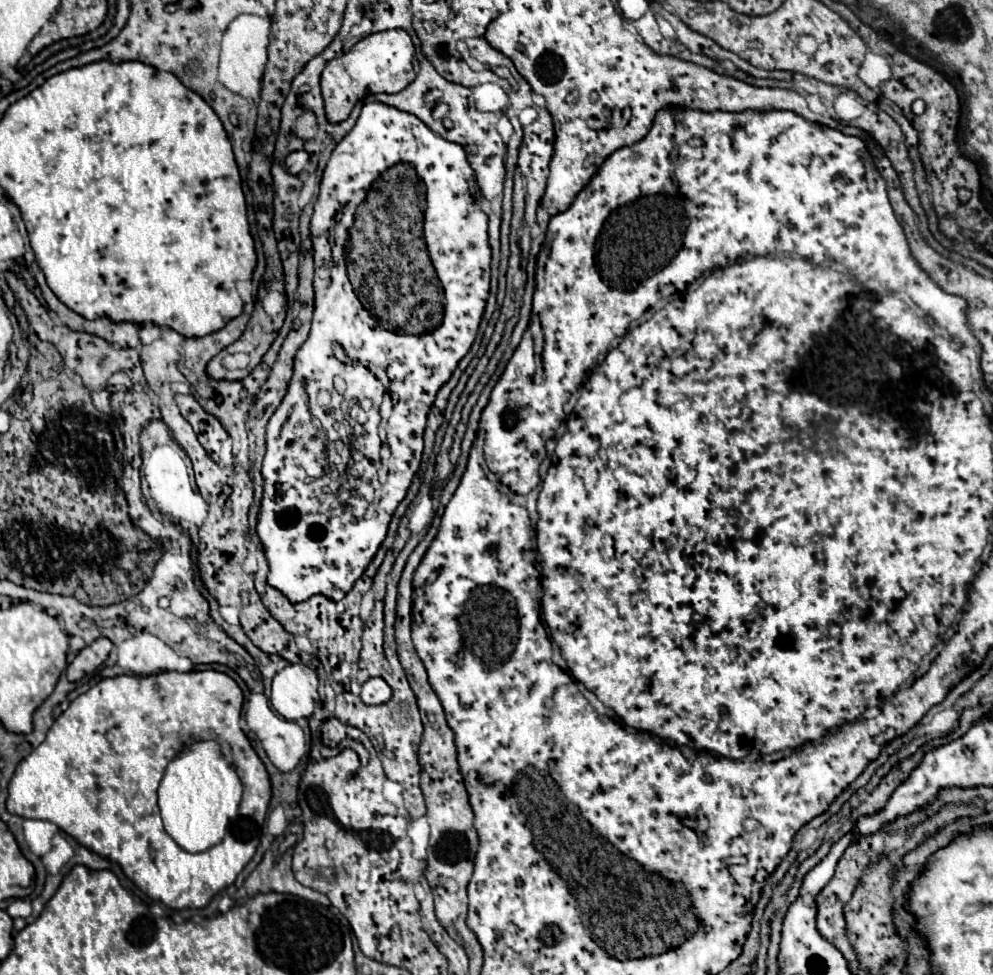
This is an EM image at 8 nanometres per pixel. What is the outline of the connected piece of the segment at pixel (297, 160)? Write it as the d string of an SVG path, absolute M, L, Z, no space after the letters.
M304 150L292 152L292 154L286 158L286 170L288 170L290 174L300 174L302 168L306 166L308 158L310 158L310 156L308 156L308 152L304 152Z

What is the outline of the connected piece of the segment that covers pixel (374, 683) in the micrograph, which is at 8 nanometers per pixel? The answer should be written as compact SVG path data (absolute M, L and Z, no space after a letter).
M370 678L368 682L362 684L360 698L364 704L384 704L390 700L390 696L392 696L392 690L382 678Z

